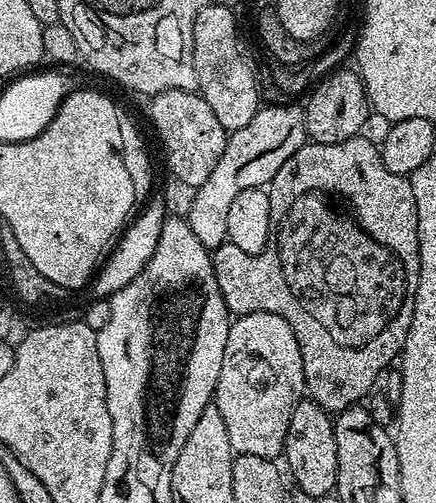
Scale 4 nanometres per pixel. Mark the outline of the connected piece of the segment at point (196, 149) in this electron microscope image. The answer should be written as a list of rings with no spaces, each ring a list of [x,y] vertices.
[[[169,89],[153,94],[150,101],[150,121],[154,124],[154,133],[162,144],[162,153],[166,156],[166,165],[170,173],[182,185],[197,187],[212,175],[220,155],[224,155],[228,130],[220,127],[212,107],[208,107],[201,93]]]

